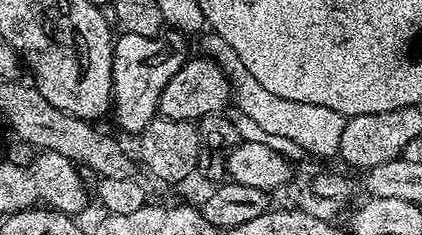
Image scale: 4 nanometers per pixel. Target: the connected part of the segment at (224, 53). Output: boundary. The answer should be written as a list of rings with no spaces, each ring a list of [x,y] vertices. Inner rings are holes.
[[[215,34],[208,36],[205,47],[208,58],[214,59],[218,65],[225,70],[225,75],[229,79],[229,90],[232,102],[237,103],[237,107],[262,131],[270,140],[286,139],[289,143],[294,143],[301,151],[306,151],[309,155],[318,155],[321,159],[334,158],[339,149],[340,138],[345,128],[346,116],[335,113],[335,109],[327,109],[327,105],[307,105],[303,101],[287,101],[287,97],[275,97],[275,93],[270,93],[268,89],[263,89],[251,73],[239,60],[237,54],[223,41],[223,37]]]

